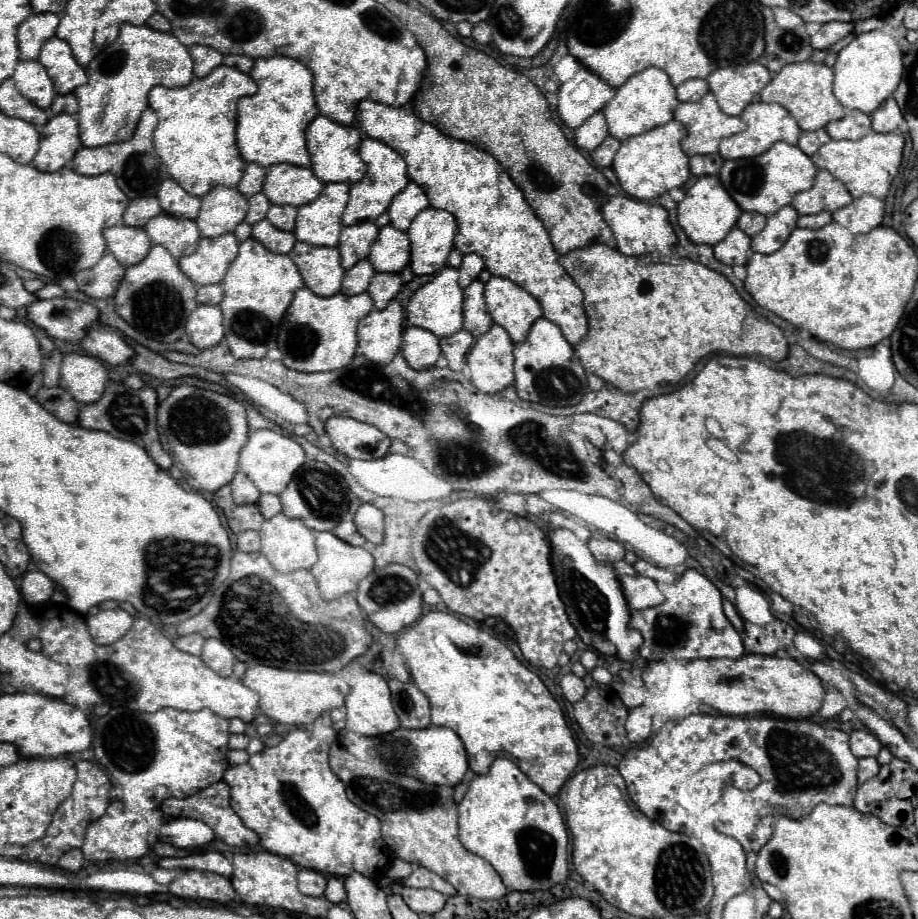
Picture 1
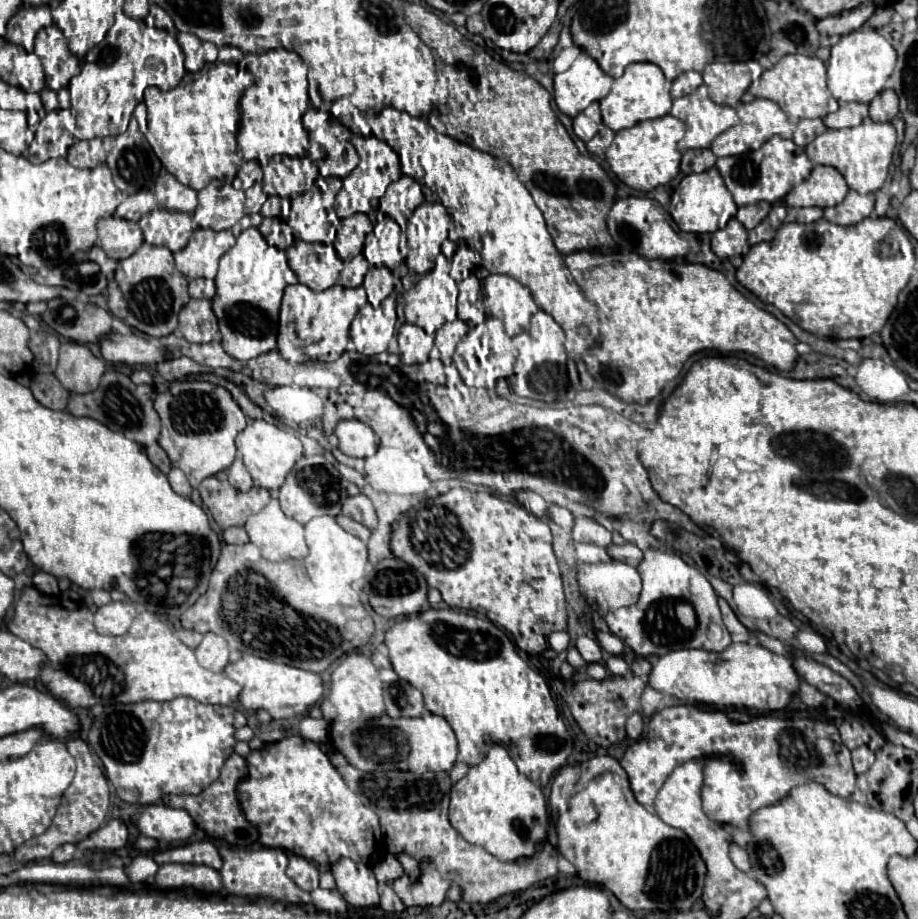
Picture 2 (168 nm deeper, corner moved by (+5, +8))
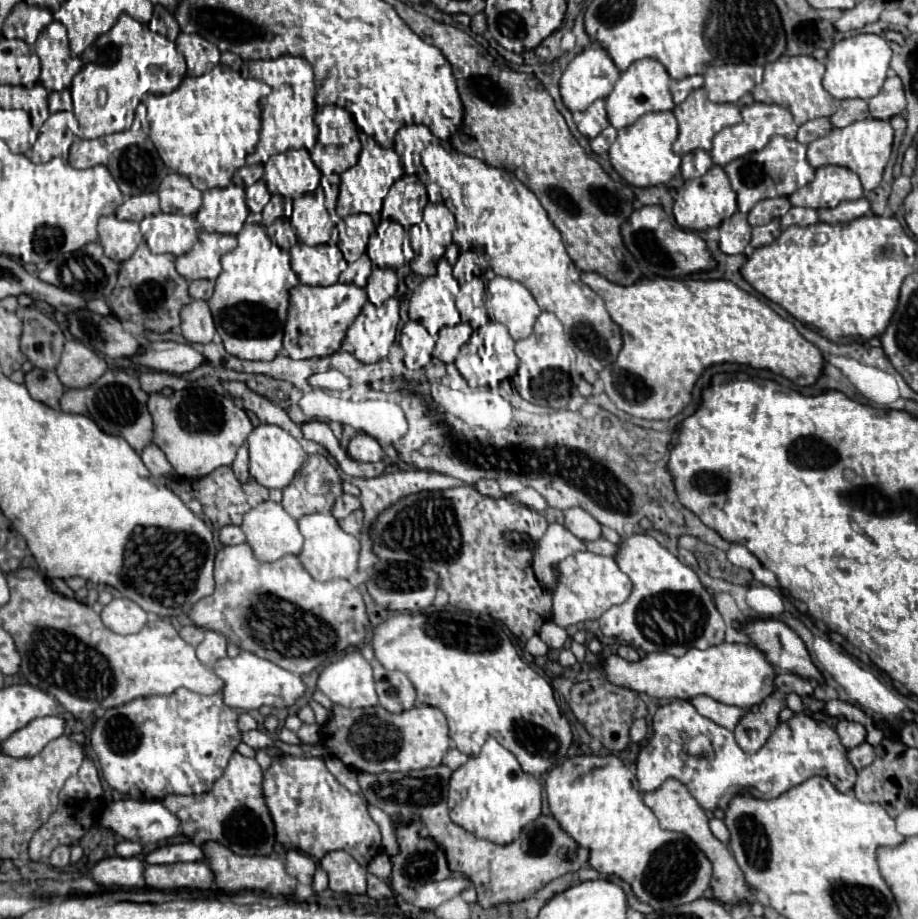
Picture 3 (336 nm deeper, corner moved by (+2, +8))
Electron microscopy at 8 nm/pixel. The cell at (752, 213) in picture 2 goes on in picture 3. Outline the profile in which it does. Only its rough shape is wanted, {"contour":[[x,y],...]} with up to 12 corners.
{"contour":[[787,197],[759,201],[749,225],[765,225],[791,209]]}

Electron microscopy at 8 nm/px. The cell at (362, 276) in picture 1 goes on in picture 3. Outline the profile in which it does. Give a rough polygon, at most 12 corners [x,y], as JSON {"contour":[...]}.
{"contour":[[367,255],[339,275],[339,283],[365,287],[371,275]]}

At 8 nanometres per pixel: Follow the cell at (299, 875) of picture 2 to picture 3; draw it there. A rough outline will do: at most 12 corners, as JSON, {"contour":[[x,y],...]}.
{"contour":[[297,849],[287,851],[285,869],[303,885],[311,885],[317,863]]}

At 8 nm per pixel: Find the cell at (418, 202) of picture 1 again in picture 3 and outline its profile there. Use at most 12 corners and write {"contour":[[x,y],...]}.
{"contour":[[403,175],[383,199],[383,217],[407,231],[429,203],[417,175]]}

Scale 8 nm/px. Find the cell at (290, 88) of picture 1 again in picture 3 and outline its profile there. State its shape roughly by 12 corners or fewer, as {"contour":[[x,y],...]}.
{"contour":[[303,57],[249,61],[271,87],[247,165],[317,141],[315,79]]}

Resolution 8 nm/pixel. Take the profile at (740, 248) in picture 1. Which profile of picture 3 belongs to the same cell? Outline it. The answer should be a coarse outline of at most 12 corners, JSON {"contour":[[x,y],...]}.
{"contour":[[733,213],[719,225],[719,247],[737,255],[751,241],[747,215]]}

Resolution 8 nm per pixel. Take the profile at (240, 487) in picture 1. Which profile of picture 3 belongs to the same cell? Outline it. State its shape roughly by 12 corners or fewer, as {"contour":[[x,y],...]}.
{"contour":[[241,445],[233,461],[233,473],[239,481],[249,479],[249,453]]}

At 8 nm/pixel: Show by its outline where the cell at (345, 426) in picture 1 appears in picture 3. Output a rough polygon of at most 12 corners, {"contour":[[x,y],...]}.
{"contour":[[365,433],[349,441],[355,461],[379,463],[385,457],[379,441]]}

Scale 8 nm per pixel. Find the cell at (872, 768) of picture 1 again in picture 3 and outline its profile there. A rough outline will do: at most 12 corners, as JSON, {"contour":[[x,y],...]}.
{"contour":[[869,743],[849,749],[857,771],[871,765],[875,749]]}

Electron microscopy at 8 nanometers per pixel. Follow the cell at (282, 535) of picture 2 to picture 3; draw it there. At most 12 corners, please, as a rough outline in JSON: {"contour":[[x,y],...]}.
{"contour":[[263,501],[241,529],[259,561],[299,555],[303,535],[279,503]]}

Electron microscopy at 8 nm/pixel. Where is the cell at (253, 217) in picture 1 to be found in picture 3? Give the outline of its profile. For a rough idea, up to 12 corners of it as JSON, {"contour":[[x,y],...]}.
{"contour":[[263,181],[245,189],[245,203],[253,213],[261,213],[271,193]]}

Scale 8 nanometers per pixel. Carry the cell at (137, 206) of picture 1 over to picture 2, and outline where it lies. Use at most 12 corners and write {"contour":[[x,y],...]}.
{"contour":[[150,191],[128,195],[116,215],[138,221],[144,213],[156,209]]}

